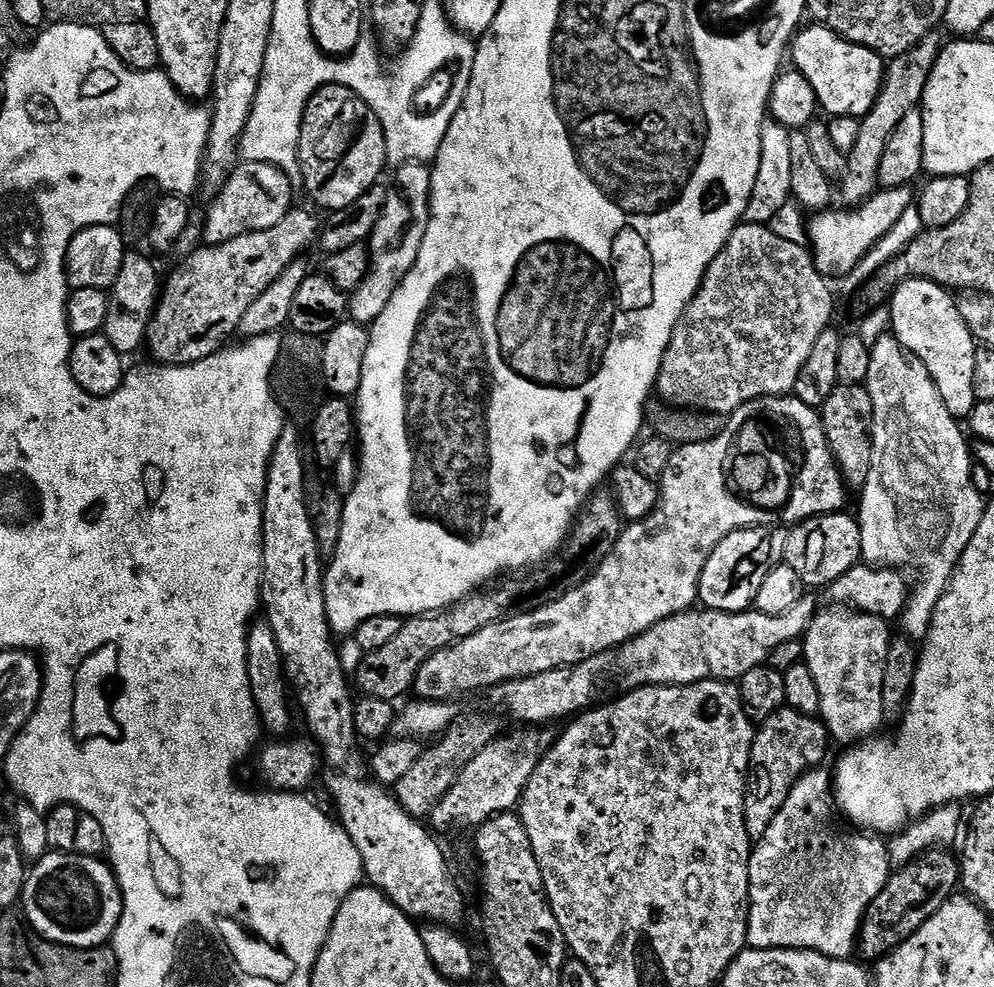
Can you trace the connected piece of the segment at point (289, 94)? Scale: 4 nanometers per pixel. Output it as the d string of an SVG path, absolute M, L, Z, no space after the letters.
M432 2L425 3L416 32L411 42L403 49L404 57L396 68L396 80L391 80L380 65L380 56L376 53L374 45L362 42L349 56L343 58L326 56L317 44L300 44L295 18L287 16L284 10L277 10L272 19L272 36L268 39L264 74L260 78L256 101L241 136L241 145L238 149L241 157L246 162L258 161L274 165L287 173L289 179L299 179L299 147L304 111L314 93L327 84L341 84L356 93L378 117L380 124L388 124L388 128L448 128L466 98L472 77L472 67L468 64L442 64L448 56L452 56L452 38L458 38L460 35L455 27L450 26L445 9L441 5L439 8Z

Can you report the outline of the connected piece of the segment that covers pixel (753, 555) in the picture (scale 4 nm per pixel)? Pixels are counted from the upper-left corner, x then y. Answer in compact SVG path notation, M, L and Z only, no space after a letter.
M753 526L743 528L718 542L706 558L706 566L702 570L700 579L699 603L705 609L713 612L746 612L749 611L756 603L756 591L760 589L760 580L736 580L736 575L740 572L740 567L747 560L753 560L754 563L760 564L768 556L768 551L772 548L772 540L768 537L769 529L764 526Z

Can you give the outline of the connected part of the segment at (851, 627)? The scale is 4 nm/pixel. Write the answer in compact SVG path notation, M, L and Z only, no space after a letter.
M832 610L836 612L817 611L812 617L802 637L804 656L802 662L814 676L818 694L821 696L819 719L828 729L833 741L841 740L844 746L856 746L865 738L871 737L875 728L884 724L886 703L883 692L883 672L886 670L887 652L890 643L888 636L889 621L879 616L869 616L866 612L855 610Z

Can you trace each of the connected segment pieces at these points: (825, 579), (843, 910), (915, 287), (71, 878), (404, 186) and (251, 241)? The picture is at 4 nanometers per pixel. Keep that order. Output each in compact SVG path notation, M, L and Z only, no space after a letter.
M843 510L810 517L789 531L792 533L784 544L783 563L790 565L809 589L827 589L838 578L842 578L842 574L846 574L861 563L860 521L855 515L847 516L847 514L848 512Z
M820 766L813 767L797 780L790 790L786 802L778 810L774 822L766 830L763 838L753 847L750 866L750 894L748 895L748 943L755 948L796 948L798 951L816 951L818 954L829 956L832 959L846 960L857 951L860 938L860 928L864 924L864 917L868 915L869 908L875 899L882 894L888 885L890 867L888 861L888 845L879 835L869 834L864 830L858 832L843 832L832 821L832 808L824 801L824 795L833 791L834 784Z
M904 278L895 285L890 309L891 331L905 352L925 364L945 406L956 418L966 418L978 402L974 394L974 360L978 347L949 289L929 280Z
M55 850L41 857L24 881L23 915L32 929L50 942L71 948L99 948L116 935L124 900L111 871L80 872L80 864L77 857Z
M409 163L397 167L394 174L396 185L391 185L382 218L378 218L378 226L374 226L370 237L370 271L348 300L348 316L357 324L365 326L370 326L380 317L382 310L390 306L394 290L398 290L406 274L410 274L418 258L418 250L422 250L422 238L426 238L430 222L431 167L427 163Z
M300 206L293 207L291 212L286 214L286 218L282 218L282 222L278 222L278 226L270 226L270 230L262 230L261 232L251 232L250 234L242 234L238 238L234 238L225 244L214 244L211 246L201 247L201 252L193 254L192 258L185 262L180 268L180 273L173 278L172 281L167 281L166 287L163 289L162 295L156 305L156 315L153 319L151 328L148 329L147 343L152 344L152 348L156 351L156 356L161 361L159 362L164 366L183 366L186 364L197 364L199 360L205 360L211 356L215 356L217 352L225 347L224 339L227 336L236 336L242 318L246 315L246 310L250 310L250 306L254 306L254 302L258 302L258 298L262 298L262 294L266 294L268 287L276 281L276 279L285 270L292 265L296 260L301 259L305 255L304 251L307 250L311 244L317 243L318 237L322 231L322 223L312 212L307 212L306 209Z

